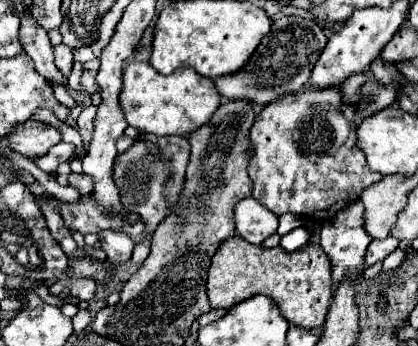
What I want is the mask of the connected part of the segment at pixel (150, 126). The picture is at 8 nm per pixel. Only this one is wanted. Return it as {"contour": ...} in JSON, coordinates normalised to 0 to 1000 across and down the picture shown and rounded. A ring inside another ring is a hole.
{"contour":[[[311,176],[297,199],[297,257],[287,269],[287,303],[301,327],[306,361],[340,384],[373,396],[431,390],[450,396],[478,361],[493,361],[507,327],[526,309],[526,269],[512,257],[512,234],[474,217],[464,199],[421,199],[411,217],[383,217],[359,182]]]}

